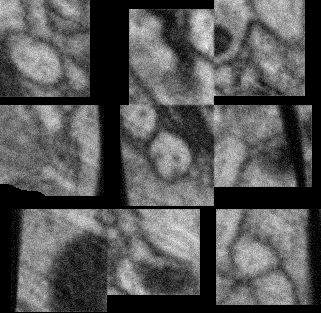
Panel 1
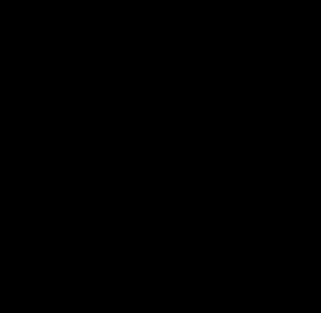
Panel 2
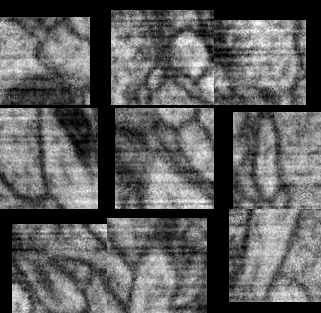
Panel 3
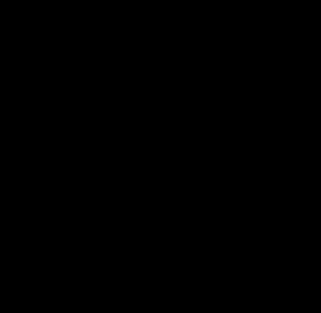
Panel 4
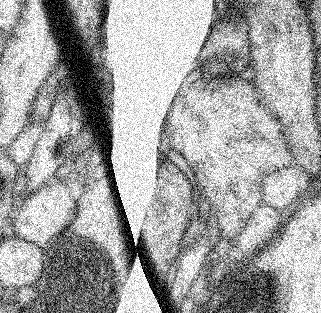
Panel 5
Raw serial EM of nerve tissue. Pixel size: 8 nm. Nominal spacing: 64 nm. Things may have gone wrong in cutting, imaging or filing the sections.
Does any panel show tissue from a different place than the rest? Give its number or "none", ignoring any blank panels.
none

